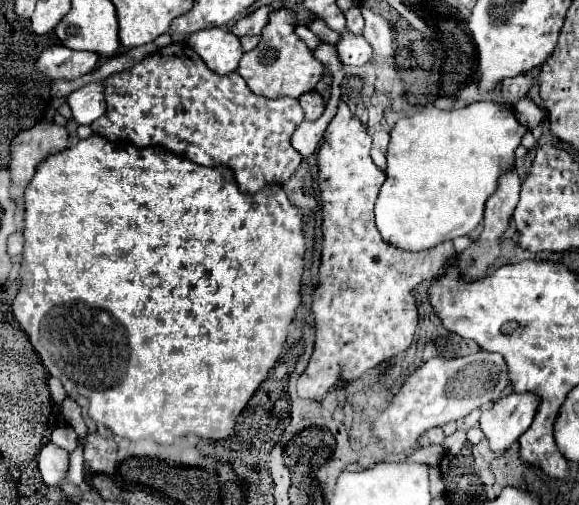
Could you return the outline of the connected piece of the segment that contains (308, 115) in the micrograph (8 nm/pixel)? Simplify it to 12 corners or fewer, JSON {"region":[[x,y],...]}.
{"region":[[311,90],[299,98],[305,120],[317,120],[323,114],[325,100]]}

